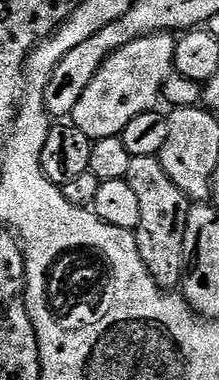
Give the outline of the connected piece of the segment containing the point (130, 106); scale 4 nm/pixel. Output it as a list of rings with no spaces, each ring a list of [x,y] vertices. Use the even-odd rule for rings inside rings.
[[[159,31],[147,33],[145,37],[138,37],[135,41],[129,41],[124,47],[117,49],[113,55],[106,58],[100,71],[96,71],[92,83],[84,87],[84,95],[80,95],[80,103],[76,103],[72,114],[72,124],[80,131],[84,131],[84,135],[88,135],[91,142],[109,137],[121,137],[124,127],[128,127],[128,123],[132,123],[136,115],[149,113],[157,106],[154,104],[159,104],[162,84],[174,72],[174,56],[177,46],[177,40],[169,32]]]

